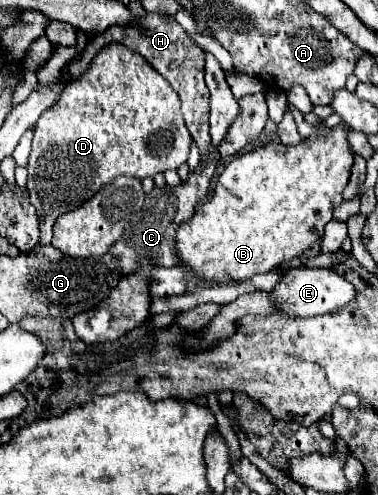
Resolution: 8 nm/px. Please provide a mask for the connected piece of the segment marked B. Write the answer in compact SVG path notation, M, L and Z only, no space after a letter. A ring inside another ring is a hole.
M338 124L324 138L308 138L298 146L272 142L228 162L212 198L178 228L178 266L190 268L202 282L242 282L314 248L334 208L342 204L342 190L350 178L348 130L346 124Z

